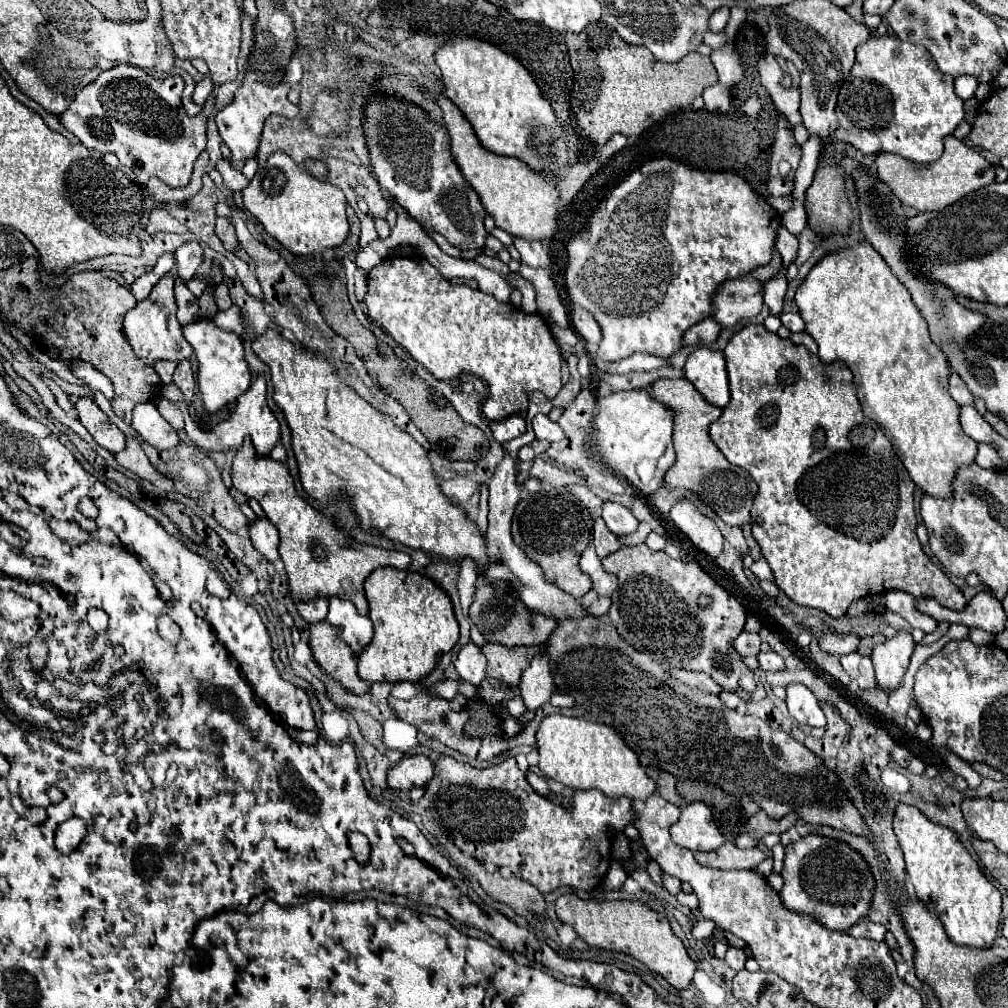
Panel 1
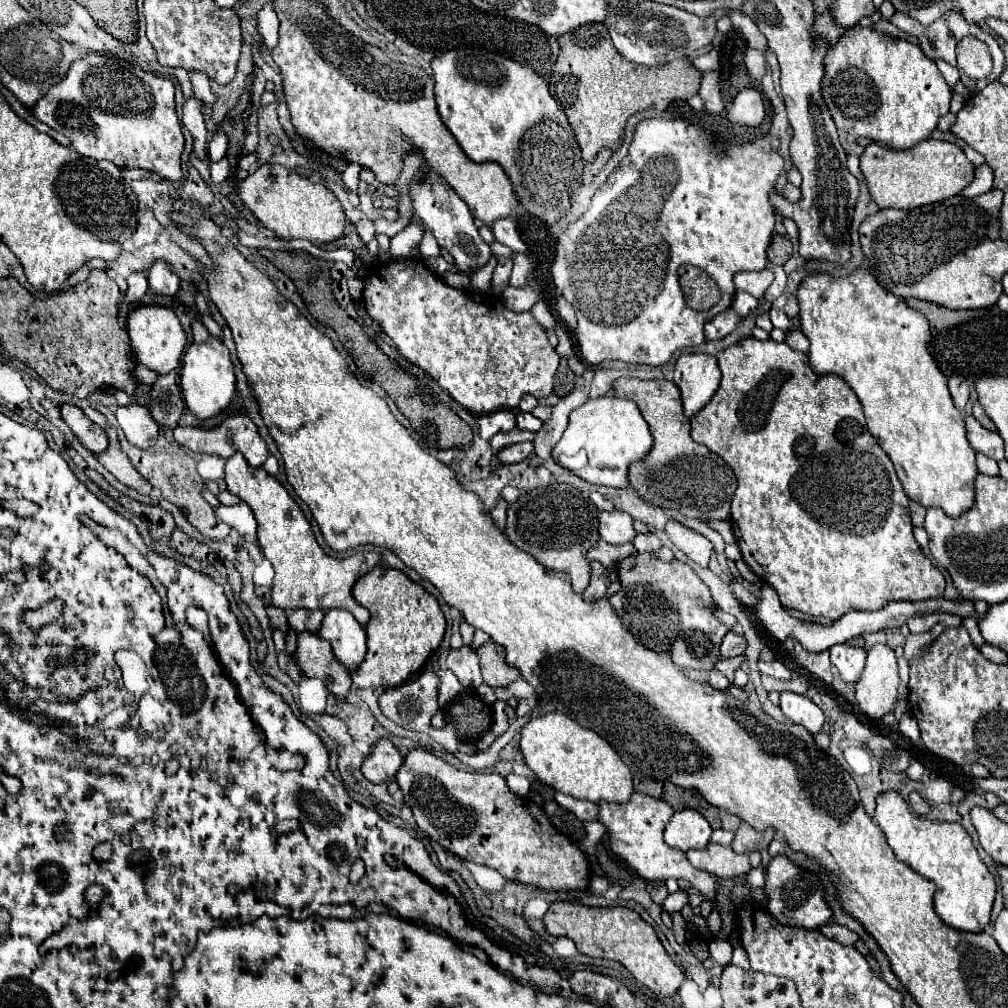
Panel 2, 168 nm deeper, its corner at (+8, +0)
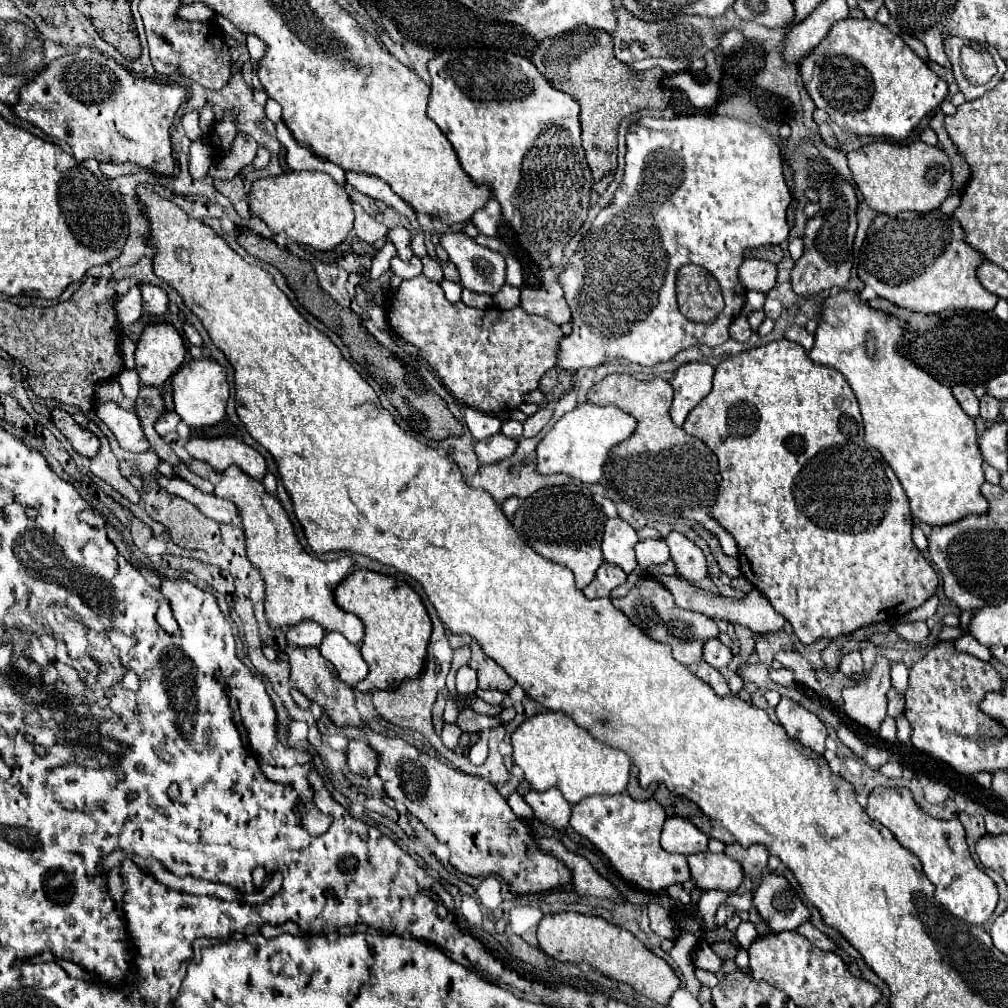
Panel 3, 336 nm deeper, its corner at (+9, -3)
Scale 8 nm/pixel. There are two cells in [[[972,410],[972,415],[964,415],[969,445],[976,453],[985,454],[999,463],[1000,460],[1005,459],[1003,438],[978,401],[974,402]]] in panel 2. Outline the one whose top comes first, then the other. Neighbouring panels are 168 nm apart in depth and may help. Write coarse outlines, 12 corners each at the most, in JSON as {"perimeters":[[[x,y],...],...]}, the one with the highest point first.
{"perimeters":[[[978,401],[974,402],[972,416],[987,430],[996,431]],[[964,415],[966,437],[976,453],[1005,459],[998,431]]]}

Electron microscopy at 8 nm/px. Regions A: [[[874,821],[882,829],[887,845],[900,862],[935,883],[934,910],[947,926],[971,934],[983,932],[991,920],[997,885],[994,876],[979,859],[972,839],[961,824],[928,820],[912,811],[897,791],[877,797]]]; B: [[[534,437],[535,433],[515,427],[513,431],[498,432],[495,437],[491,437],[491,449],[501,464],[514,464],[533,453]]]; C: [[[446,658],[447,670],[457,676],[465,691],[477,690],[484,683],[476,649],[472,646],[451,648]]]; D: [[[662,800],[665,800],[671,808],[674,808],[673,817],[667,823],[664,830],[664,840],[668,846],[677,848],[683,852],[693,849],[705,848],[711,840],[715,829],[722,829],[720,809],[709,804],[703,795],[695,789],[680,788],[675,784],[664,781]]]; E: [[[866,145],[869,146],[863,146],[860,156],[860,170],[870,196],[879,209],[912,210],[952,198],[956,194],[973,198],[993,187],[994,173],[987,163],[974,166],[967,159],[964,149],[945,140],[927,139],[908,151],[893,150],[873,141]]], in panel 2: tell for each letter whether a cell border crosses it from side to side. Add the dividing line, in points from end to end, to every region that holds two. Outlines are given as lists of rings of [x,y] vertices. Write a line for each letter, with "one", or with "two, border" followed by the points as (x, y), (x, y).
A: one
B: two, border (531, 441), (518, 441), (506, 445), (496, 456)
C: one
D: two, border (674, 811), (681, 808), (695, 809), (714, 830)
E: two, border (976, 167), (972, 180), (958, 193)

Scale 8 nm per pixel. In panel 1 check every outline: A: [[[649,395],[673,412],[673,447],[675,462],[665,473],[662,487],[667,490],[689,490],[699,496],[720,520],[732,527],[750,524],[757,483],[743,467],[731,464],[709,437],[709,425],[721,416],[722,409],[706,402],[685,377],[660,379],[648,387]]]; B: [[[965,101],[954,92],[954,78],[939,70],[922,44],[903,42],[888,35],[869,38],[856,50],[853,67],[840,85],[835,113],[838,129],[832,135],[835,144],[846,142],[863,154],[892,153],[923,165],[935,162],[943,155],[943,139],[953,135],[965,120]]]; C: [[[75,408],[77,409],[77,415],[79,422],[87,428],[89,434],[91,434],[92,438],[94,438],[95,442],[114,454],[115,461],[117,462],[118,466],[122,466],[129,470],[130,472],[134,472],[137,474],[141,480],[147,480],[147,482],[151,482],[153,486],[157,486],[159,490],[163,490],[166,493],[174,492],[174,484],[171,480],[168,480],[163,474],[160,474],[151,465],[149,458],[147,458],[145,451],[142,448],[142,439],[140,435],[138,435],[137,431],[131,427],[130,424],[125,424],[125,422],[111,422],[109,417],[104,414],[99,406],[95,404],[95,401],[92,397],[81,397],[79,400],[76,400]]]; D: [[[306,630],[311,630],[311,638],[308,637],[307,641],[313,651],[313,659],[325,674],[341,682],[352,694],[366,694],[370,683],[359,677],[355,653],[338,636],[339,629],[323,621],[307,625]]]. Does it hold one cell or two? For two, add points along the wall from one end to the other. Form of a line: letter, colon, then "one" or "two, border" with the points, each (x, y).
A: one
B: one
C: two, border (115, 423), (124, 436), (125, 444), (114, 455)
D: one

